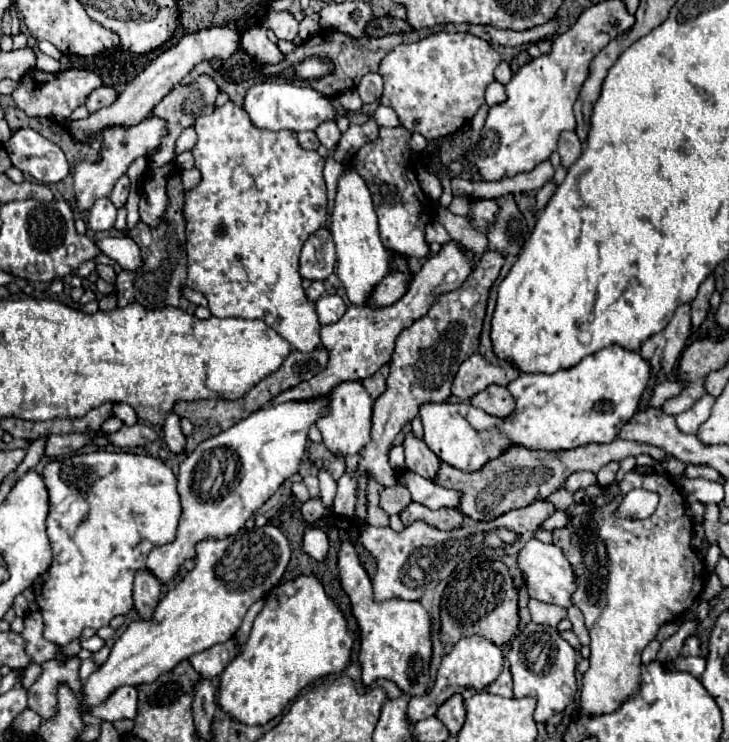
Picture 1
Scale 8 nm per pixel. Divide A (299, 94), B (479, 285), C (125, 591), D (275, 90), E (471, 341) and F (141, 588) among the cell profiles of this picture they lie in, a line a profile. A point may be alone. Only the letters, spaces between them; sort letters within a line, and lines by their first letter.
A D
B E
C
F

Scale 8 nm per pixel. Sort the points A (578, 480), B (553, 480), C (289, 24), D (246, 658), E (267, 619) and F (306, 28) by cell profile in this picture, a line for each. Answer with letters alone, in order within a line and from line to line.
A
B
C
D E
F

